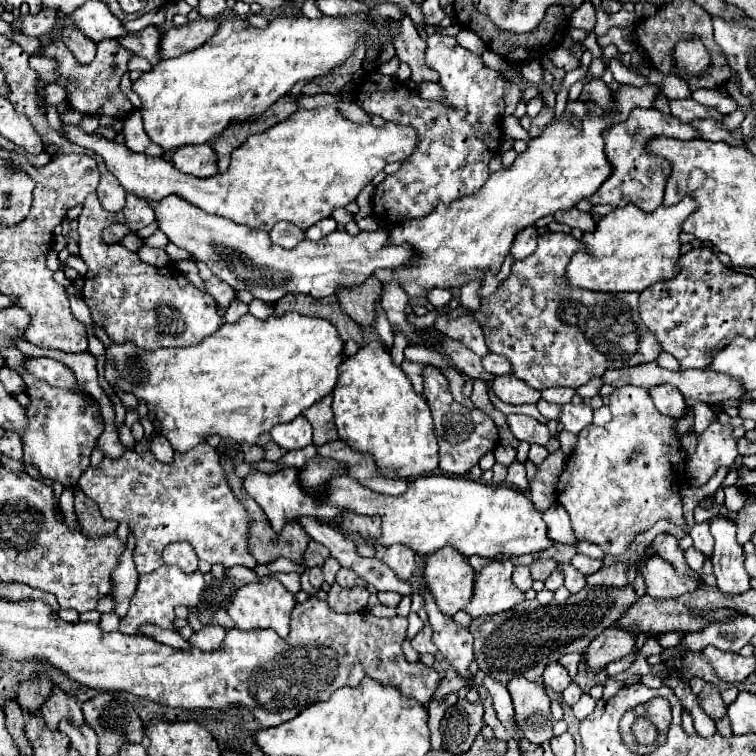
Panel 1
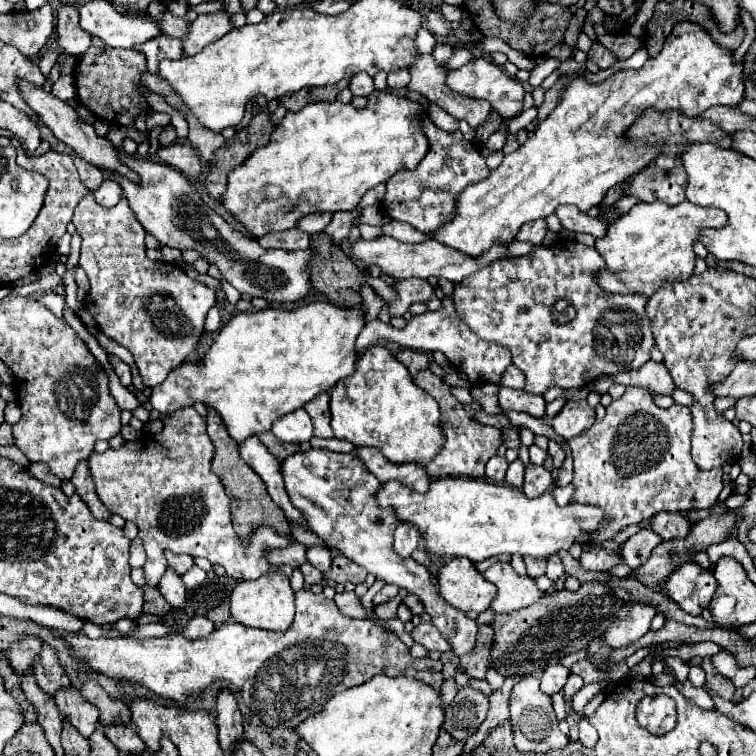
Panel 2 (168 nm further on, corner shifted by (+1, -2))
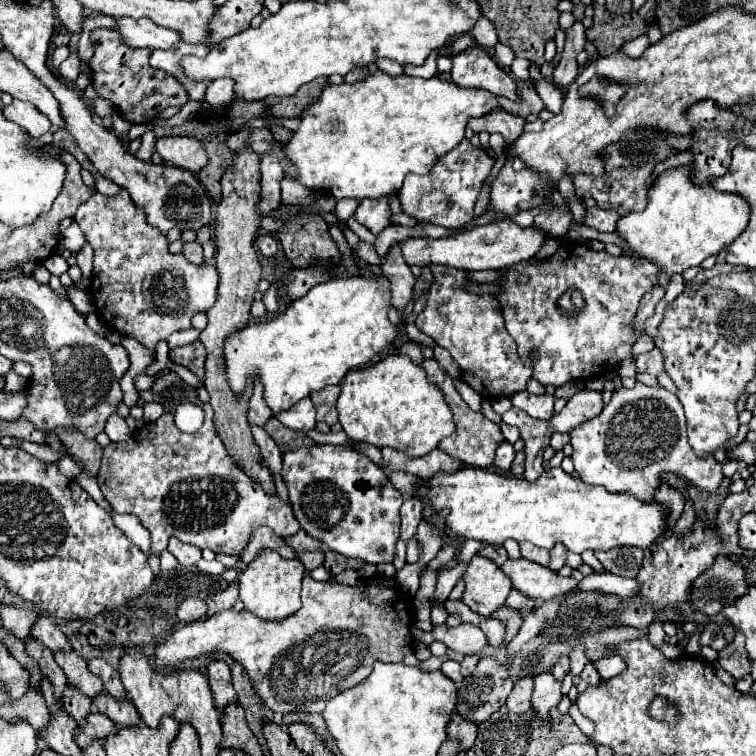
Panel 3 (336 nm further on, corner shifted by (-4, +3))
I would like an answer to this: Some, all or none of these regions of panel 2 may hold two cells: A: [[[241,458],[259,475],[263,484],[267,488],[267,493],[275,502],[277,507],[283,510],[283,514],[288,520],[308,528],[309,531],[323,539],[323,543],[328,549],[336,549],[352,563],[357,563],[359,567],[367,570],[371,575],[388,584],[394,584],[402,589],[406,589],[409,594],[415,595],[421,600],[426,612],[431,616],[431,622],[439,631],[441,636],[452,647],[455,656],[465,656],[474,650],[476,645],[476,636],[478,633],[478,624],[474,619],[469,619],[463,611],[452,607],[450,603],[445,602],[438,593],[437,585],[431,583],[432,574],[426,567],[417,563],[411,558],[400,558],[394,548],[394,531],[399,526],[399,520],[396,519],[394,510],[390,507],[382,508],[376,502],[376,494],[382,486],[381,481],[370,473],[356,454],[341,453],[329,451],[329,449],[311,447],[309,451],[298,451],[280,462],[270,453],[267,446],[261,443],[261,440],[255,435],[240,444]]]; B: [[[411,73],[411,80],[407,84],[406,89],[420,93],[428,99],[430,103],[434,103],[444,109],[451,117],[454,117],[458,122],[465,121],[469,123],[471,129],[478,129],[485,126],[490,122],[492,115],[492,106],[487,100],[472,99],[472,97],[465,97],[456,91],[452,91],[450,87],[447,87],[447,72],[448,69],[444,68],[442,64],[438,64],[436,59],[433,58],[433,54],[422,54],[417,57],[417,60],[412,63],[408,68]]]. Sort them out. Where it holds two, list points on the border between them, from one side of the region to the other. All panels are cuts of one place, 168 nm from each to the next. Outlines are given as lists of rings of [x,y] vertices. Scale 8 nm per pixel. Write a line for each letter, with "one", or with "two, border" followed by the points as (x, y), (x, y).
A: two, border (281, 462), (279, 470), (282, 475), (284, 489), (289, 501), (298, 510), (307, 527)
B: one

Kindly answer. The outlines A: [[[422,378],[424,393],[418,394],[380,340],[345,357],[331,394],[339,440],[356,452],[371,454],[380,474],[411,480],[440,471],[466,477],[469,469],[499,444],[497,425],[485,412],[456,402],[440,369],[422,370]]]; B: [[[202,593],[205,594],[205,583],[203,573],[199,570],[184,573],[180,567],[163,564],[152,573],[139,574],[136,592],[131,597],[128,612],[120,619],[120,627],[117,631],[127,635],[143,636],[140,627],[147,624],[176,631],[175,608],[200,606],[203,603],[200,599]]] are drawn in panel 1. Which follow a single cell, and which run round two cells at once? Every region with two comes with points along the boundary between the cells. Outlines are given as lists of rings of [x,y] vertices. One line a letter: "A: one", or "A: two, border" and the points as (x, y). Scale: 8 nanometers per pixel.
A: two, border (423, 394), (424, 400), (429, 407), (434, 434), (438, 443), (438, 470)
B: one

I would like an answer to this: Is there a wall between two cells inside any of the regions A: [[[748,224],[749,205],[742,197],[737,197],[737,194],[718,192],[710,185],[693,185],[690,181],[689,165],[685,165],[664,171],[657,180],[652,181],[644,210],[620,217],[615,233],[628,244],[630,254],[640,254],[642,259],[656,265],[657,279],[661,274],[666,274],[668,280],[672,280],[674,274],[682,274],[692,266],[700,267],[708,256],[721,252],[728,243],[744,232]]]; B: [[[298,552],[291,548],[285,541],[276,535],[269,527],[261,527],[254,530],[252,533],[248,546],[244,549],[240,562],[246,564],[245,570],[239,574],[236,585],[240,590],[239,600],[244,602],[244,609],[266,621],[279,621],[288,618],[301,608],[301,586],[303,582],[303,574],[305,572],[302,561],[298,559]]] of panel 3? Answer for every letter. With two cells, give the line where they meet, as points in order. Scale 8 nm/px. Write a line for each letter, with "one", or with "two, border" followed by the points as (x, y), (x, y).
A: one
B: two, border (296, 557), (287, 558), (275, 550), (266, 549), (246, 565)

